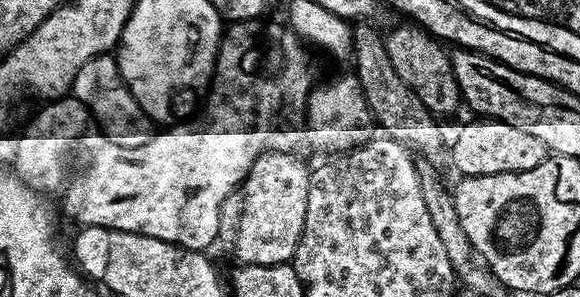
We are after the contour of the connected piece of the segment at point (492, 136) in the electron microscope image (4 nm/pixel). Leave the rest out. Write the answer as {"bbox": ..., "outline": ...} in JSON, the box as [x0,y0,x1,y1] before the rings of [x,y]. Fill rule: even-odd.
{"bbox":[451,119,550,177],"outline":[[[472,119],[456,133],[456,142],[451,142],[452,165],[464,177],[481,177],[482,175],[498,175],[499,173],[521,173],[538,167],[550,156],[550,151],[534,135],[521,131],[518,127],[510,127],[510,123],[491,119]]]}

